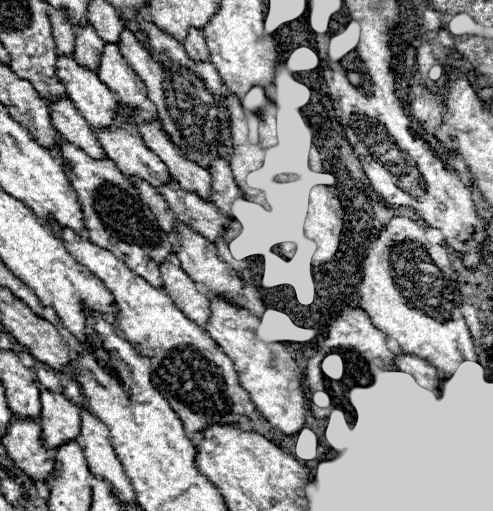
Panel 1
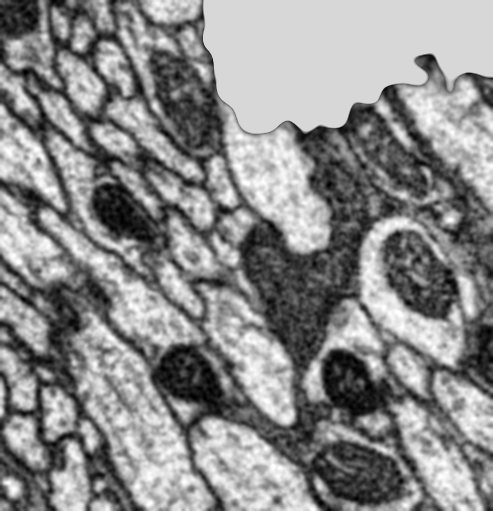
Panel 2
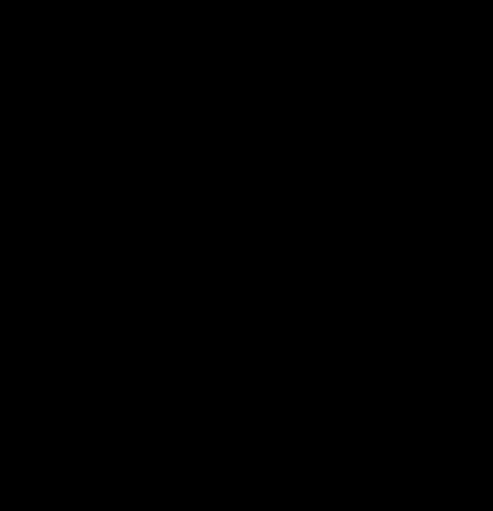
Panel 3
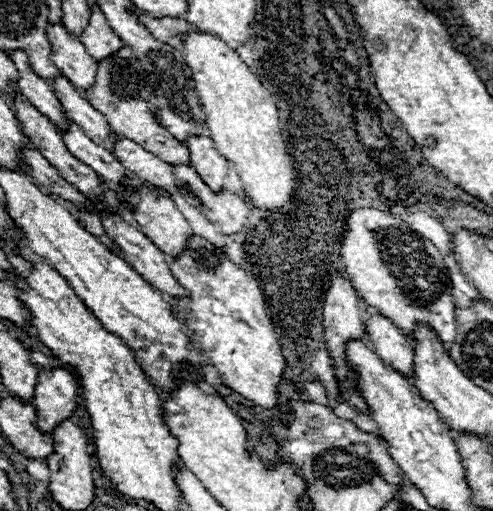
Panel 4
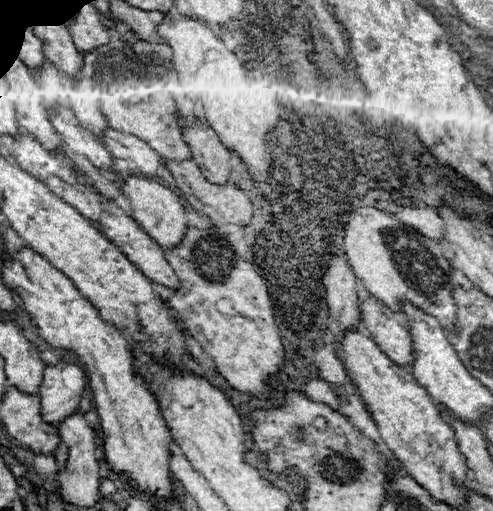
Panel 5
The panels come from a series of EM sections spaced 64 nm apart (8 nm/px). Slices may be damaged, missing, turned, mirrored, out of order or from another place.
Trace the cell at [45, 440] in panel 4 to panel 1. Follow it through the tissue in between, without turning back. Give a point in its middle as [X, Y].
[22, 439]

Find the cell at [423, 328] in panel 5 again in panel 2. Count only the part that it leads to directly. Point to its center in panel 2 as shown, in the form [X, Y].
[481, 421]

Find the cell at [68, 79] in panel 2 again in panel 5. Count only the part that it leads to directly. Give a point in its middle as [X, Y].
[58, 48]

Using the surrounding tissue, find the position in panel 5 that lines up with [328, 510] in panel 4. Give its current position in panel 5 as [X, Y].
[335, 510]

